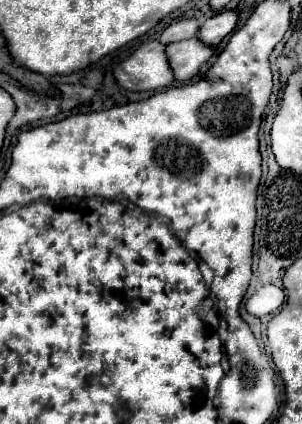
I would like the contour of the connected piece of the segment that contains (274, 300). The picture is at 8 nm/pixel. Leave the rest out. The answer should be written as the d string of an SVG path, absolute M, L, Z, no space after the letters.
M262 285L256 289L256 293L246 301L248 313L256 317L270 317L280 309L284 303L284 293L276 285Z

